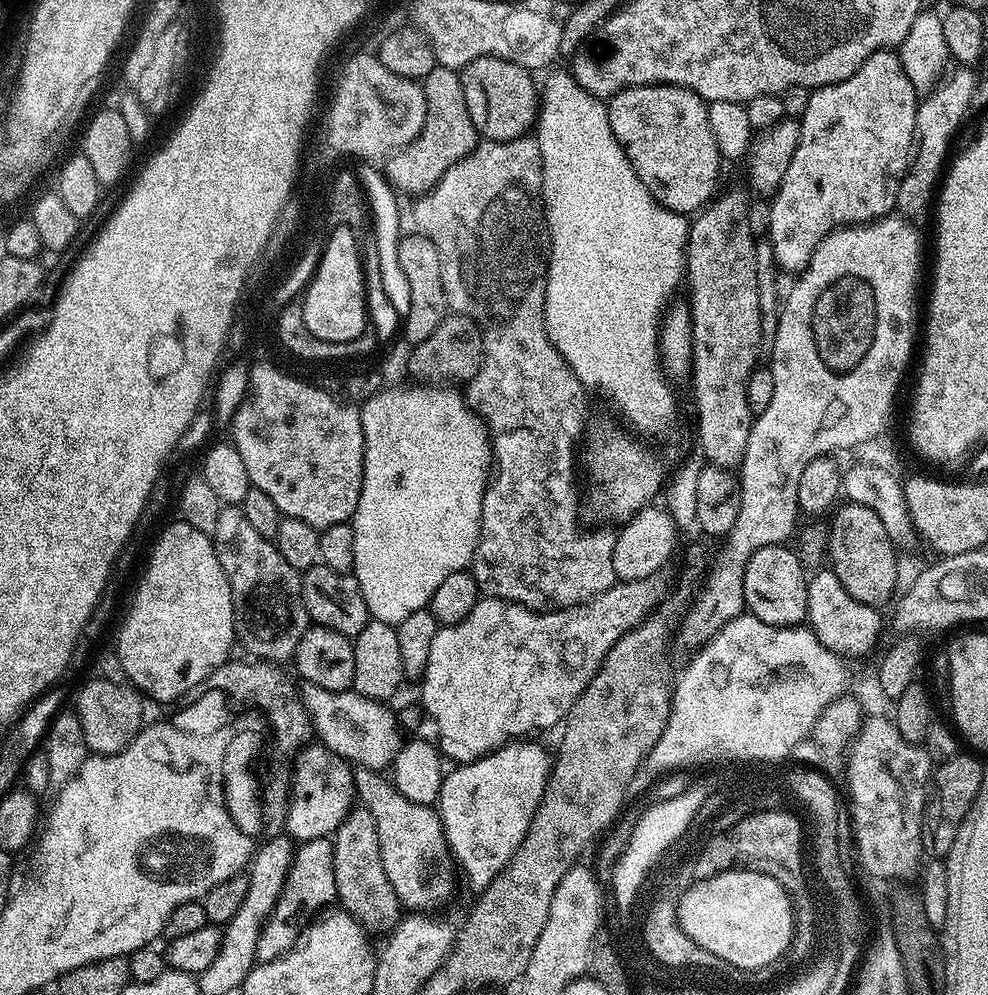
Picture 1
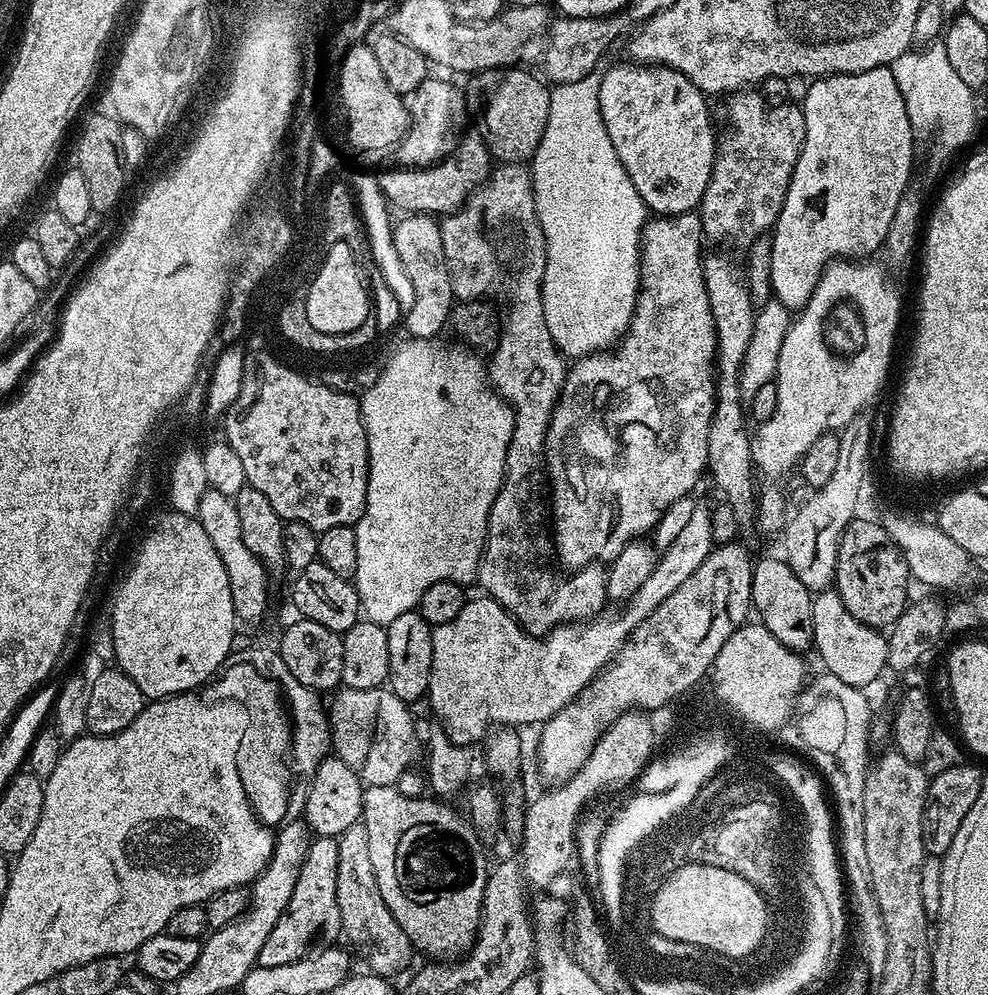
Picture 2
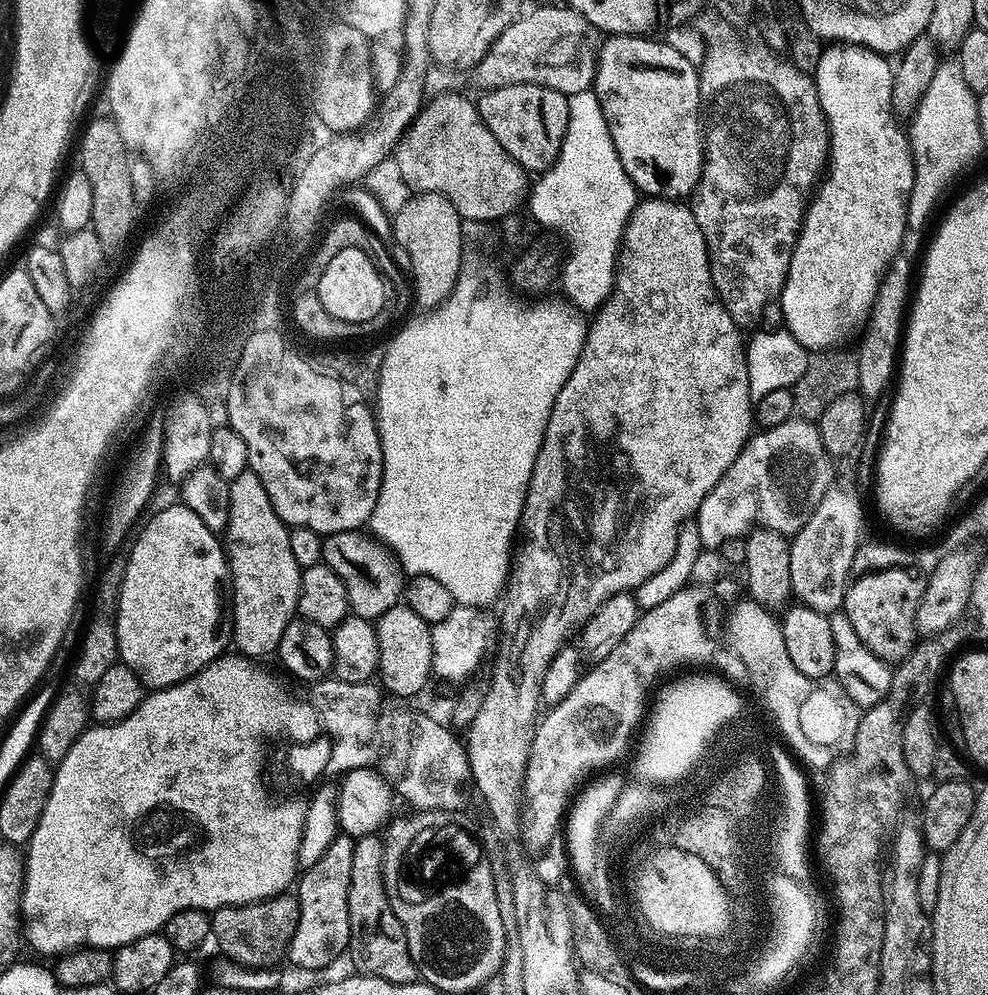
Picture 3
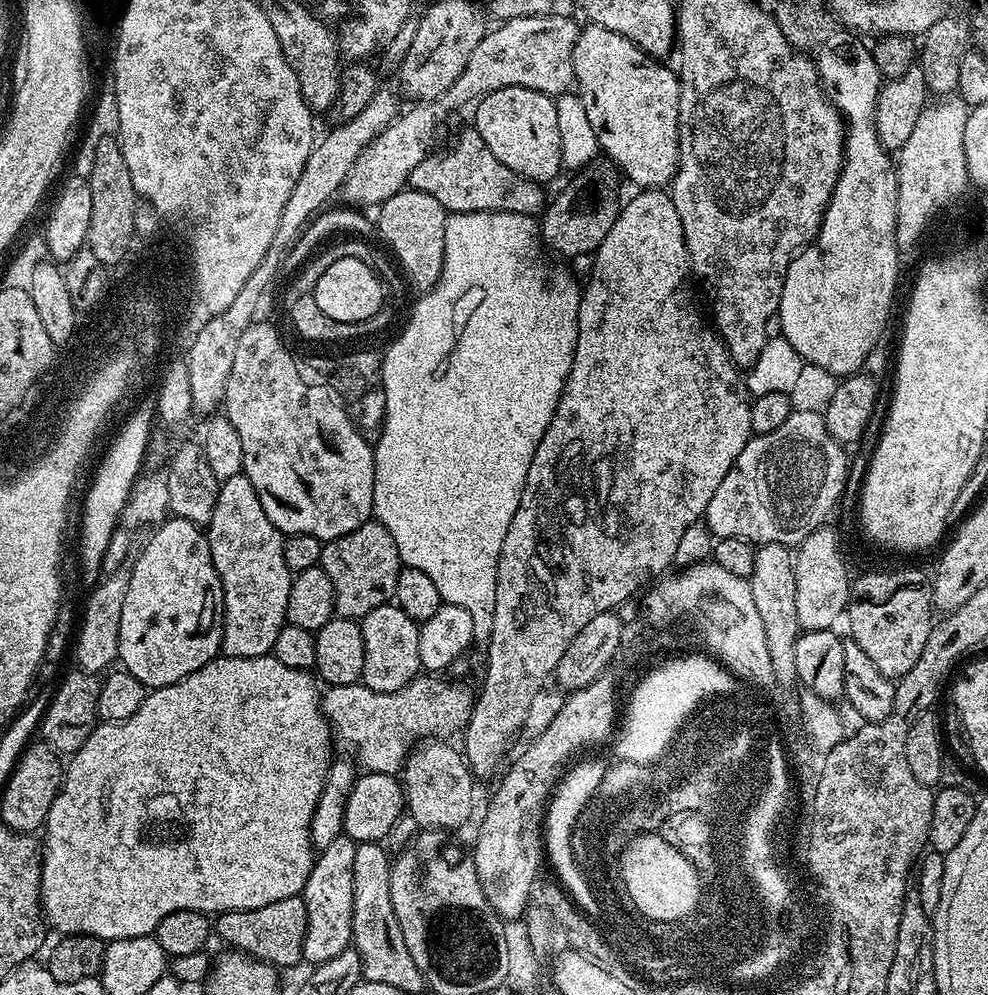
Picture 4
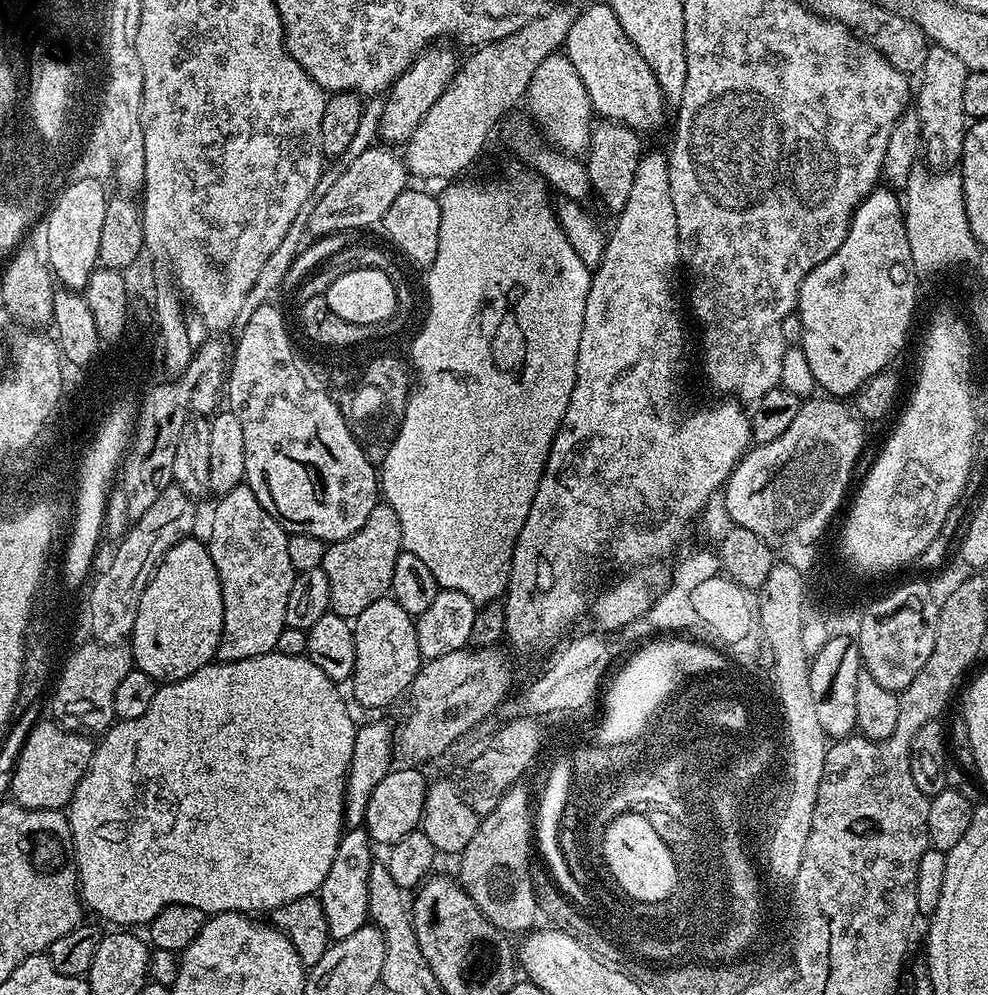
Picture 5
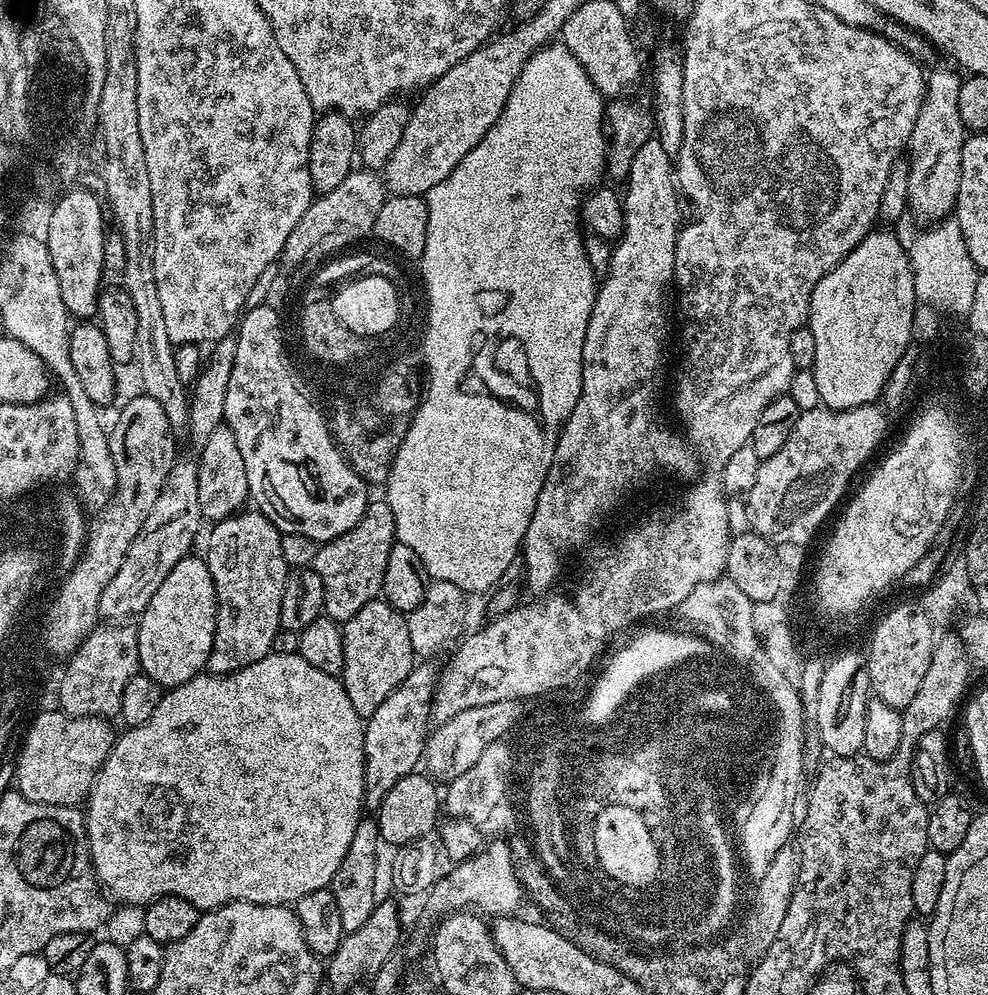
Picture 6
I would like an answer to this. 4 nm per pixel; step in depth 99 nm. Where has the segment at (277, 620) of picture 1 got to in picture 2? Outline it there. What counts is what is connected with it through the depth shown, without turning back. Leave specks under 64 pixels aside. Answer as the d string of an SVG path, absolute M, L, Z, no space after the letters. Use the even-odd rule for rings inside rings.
M209 488L198 502L196 521L206 530L214 550L218 550L218 558L222 558L222 566L226 566L226 578L230 578L230 598L234 602L234 610L241 621L256 624L268 612L268 575L269 569L250 550L246 550L246 542L242 542L242 526L238 522L238 510L233 497Z

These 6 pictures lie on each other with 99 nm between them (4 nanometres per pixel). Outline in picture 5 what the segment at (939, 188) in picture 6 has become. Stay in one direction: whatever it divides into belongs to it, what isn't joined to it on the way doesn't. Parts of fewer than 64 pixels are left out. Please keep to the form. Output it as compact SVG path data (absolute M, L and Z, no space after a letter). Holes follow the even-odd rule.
M929 47L922 75L919 77L921 78L920 97L917 100L915 97L914 104L920 113L921 137L926 138L922 148L926 153L926 160L928 156L927 163L933 169L951 169L959 165L960 157L964 155L964 133L970 118L965 114L962 106L962 93L969 71L962 58L950 54L950 50Z

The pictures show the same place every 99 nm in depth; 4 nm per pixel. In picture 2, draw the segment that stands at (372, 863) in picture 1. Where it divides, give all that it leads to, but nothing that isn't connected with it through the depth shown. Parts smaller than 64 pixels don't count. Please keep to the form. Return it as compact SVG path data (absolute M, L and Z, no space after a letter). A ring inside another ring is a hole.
M363 822L350 826L350 830L338 838L338 914L343 939L348 939L356 947L357 954L368 963L369 973L393 978L411 962L414 949L410 938L406 938L402 926L398 926L394 914L390 914L390 906L382 902L382 890L378 890L378 878L374 878L374 866L370 863L370 834L366 834Z

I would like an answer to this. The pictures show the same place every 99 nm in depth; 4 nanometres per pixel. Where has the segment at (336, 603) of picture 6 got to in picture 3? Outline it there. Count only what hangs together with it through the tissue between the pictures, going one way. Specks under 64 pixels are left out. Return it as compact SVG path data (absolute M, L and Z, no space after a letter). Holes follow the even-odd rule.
M367 531L335 532L325 536L322 554L322 563L330 570L334 570L342 586L346 586L346 598L351 615L375 622L382 614L386 614L386 610L401 603L401 571L392 553L383 545L377 544Z

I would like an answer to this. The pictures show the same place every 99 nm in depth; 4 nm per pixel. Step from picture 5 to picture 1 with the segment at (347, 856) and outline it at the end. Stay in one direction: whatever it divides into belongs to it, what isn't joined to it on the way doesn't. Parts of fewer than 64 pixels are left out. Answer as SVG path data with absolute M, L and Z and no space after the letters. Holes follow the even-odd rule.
M323 836L322 838L303 841L292 853L292 865L290 872L286 874L286 886L282 886L282 894L278 898L274 910L268 916L262 934L258 938L256 963L274 962L274 958L278 958L289 952L291 948L297 947L302 933L307 929L313 917L323 913L325 909L336 903L334 846L331 839Z

